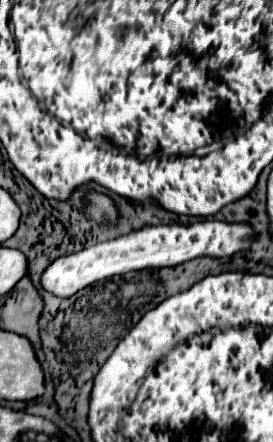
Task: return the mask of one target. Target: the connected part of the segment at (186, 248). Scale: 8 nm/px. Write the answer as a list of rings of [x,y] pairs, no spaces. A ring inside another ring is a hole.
[[[203,220],[195,224],[145,226],[137,232],[95,244],[91,248],[85,248],[81,252],[75,252],[63,258],[57,258],[43,272],[41,284],[43,284],[43,290],[49,290],[61,298],[69,298],[97,280],[105,280],[105,278],[125,274],[131,270],[177,266],[199,256],[213,256],[213,258],[233,256],[235,252],[247,250],[253,238],[255,238],[255,232],[249,224],[229,224],[229,222],[219,222],[219,220]]]

